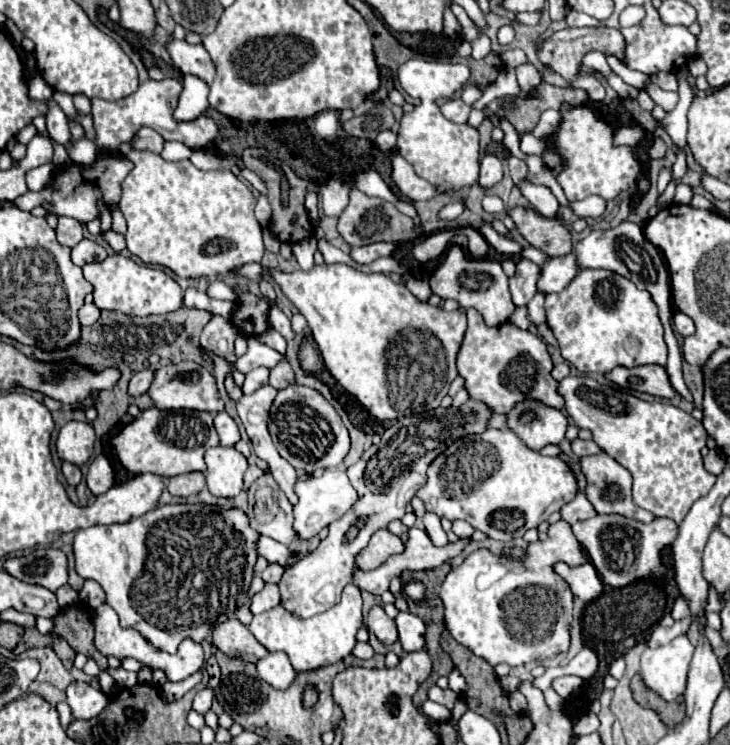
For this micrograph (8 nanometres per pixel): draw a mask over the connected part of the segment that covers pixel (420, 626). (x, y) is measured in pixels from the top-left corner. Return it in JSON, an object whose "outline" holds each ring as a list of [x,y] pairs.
{"outline":[[[399,612],[395,622],[397,622],[399,642],[403,644],[403,650],[415,652],[425,648],[425,624],[419,616],[411,612]]]}

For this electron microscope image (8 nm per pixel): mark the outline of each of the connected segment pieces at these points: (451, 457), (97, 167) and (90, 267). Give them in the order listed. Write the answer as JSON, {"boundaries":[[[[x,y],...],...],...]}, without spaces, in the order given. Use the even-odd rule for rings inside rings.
{"boundaries":[[[[487,428],[481,434],[469,434],[455,440],[429,464],[427,478],[427,484],[417,490],[417,496],[423,500],[427,512],[437,514],[439,518],[467,520],[473,528],[485,532],[489,538],[503,542],[521,538],[525,530],[537,528],[553,512],[561,510],[567,502],[571,502],[577,494],[577,482],[569,466],[561,458],[547,458],[527,448],[521,438],[509,428]]],[[[101,152],[97,156],[97,160],[89,166],[81,166],[81,164],[69,164],[63,168],[57,168],[57,172],[53,174],[53,178],[49,180],[47,186],[43,186],[39,192],[27,190],[25,194],[17,196],[13,200],[13,204],[21,210],[33,210],[35,206],[43,206],[47,212],[55,214],[55,216],[69,216],[79,220],[81,224],[91,222],[93,218],[97,218],[101,212],[97,208],[99,202],[103,202],[109,210],[119,208],[119,198],[121,198],[121,182],[125,180],[125,176],[133,170],[133,162],[129,158],[123,158],[115,152]]],[[[113,254],[101,264],[93,262],[83,266],[83,274],[95,288],[93,296],[99,310],[119,310],[123,314],[149,316],[175,312],[183,306],[183,290],[171,276],[167,276],[163,270],[139,266],[137,262],[121,254]]]]}

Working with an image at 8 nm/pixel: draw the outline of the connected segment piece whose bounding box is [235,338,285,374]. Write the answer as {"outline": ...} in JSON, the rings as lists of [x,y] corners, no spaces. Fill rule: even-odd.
{"outline":[[[249,338],[247,340],[249,348],[247,352],[235,360],[235,370],[247,374],[249,370],[257,368],[257,366],[267,366],[267,368],[273,368],[277,362],[285,360],[285,356],[281,356],[279,352],[275,352],[273,348],[269,348],[267,344],[255,340],[255,338]]]}

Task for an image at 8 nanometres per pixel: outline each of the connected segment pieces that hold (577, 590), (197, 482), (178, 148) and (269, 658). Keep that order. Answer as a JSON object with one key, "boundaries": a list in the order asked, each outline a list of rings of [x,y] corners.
{"boundaries":[[[[559,562],[559,566],[555,566],[555,570],[561,578],[567,578],[567,584],[571,586],[573,594],[579,600],[583,600],[585,604],[597,600],[603,594],[603,580],[591,562],[577,566],[575,570],[571,570],[569,566],[563,566],[563,562]]],[[[187,472],[187,474],[179,474],[179,476],[169,478],[167,490],[173,496],[191,496],[191,494],[201,492],[205,486],[207,484],[205,484],[203,472]]],[[[165,142],[165,148],[163,148],[163,152],[161,152],[161,156],[165,158],[165,160],[185,160],[185,158],[189,158],[193,154],[193,150],[189,148],[189,146],[185,146],[183,142]]],[[[269,652],[265,658],[261,658],[257,664],[257,672],[259,676],[271,684],[273,688],[287,688],[291,686],[291,682],[295,680],[295,670],[287,658],[287,654],[283,652]]]]}

